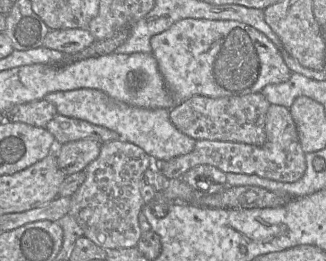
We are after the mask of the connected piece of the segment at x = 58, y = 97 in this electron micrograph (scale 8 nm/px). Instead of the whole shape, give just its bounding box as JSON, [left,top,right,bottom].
[44,88,197,160]

